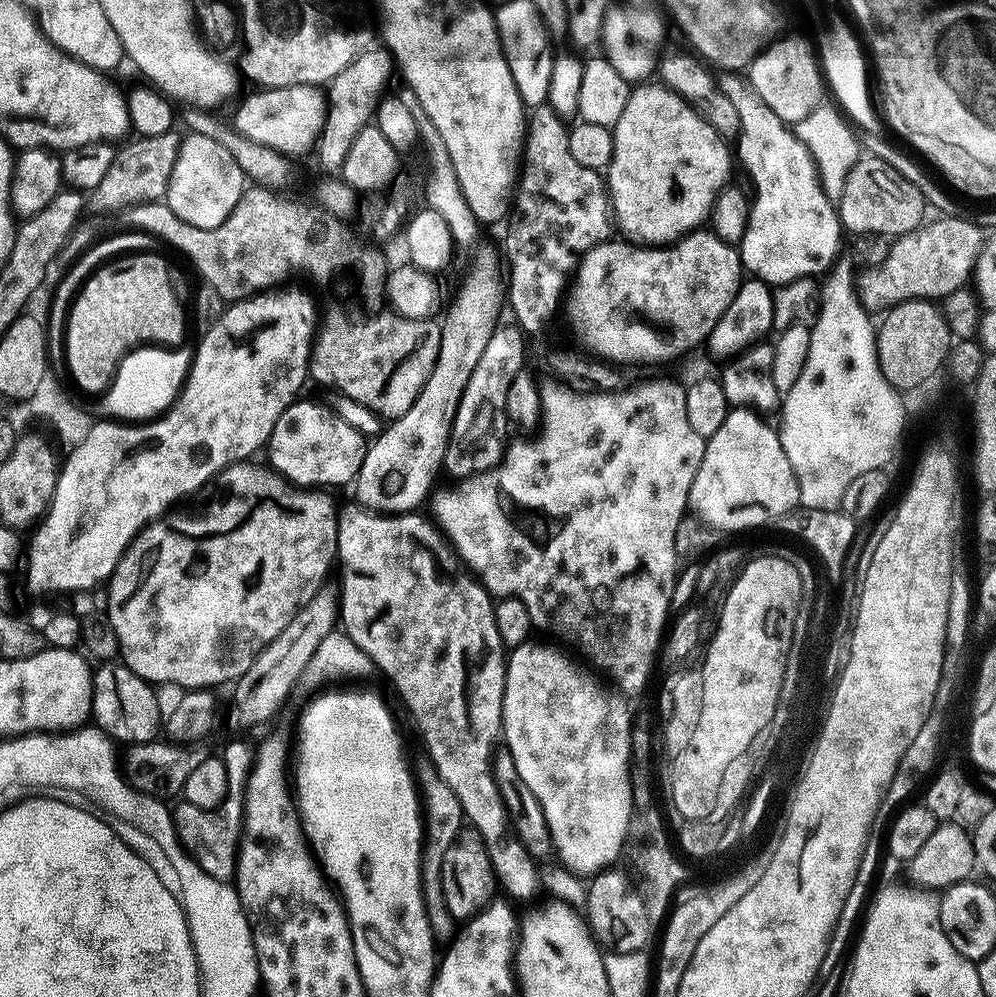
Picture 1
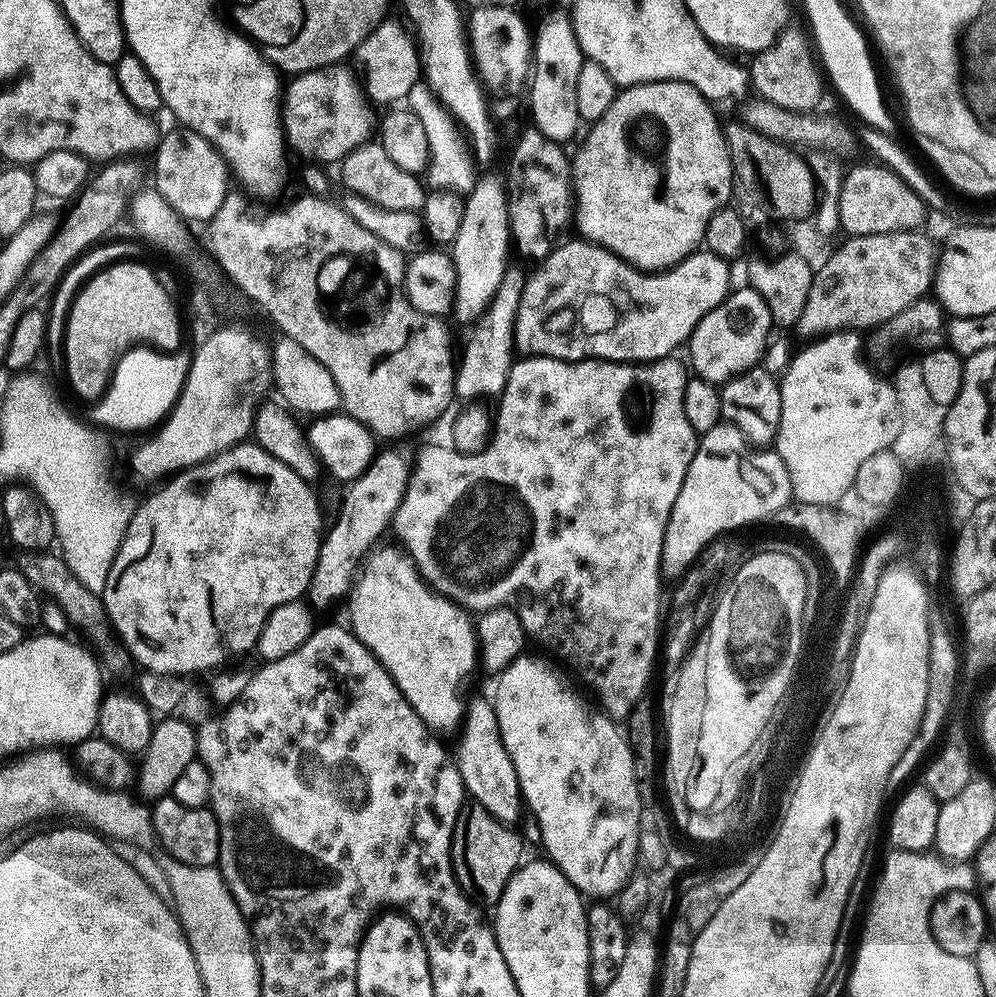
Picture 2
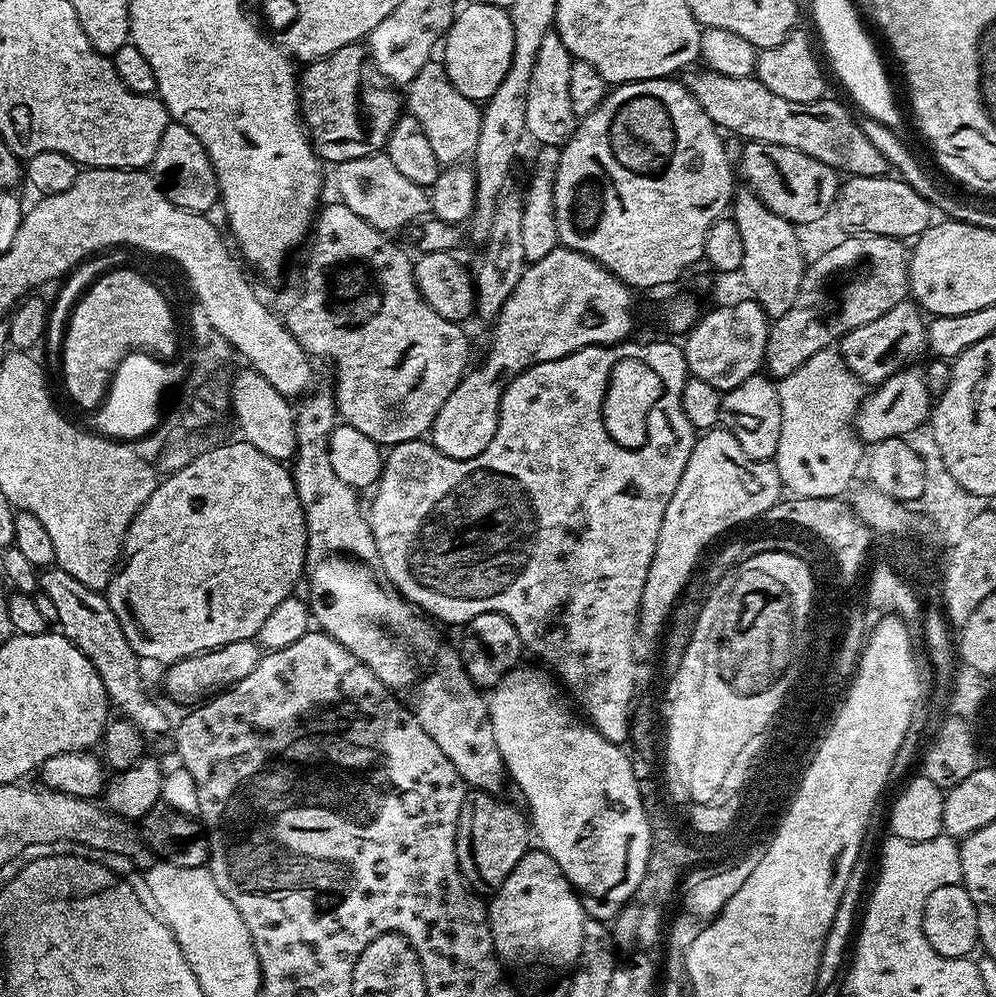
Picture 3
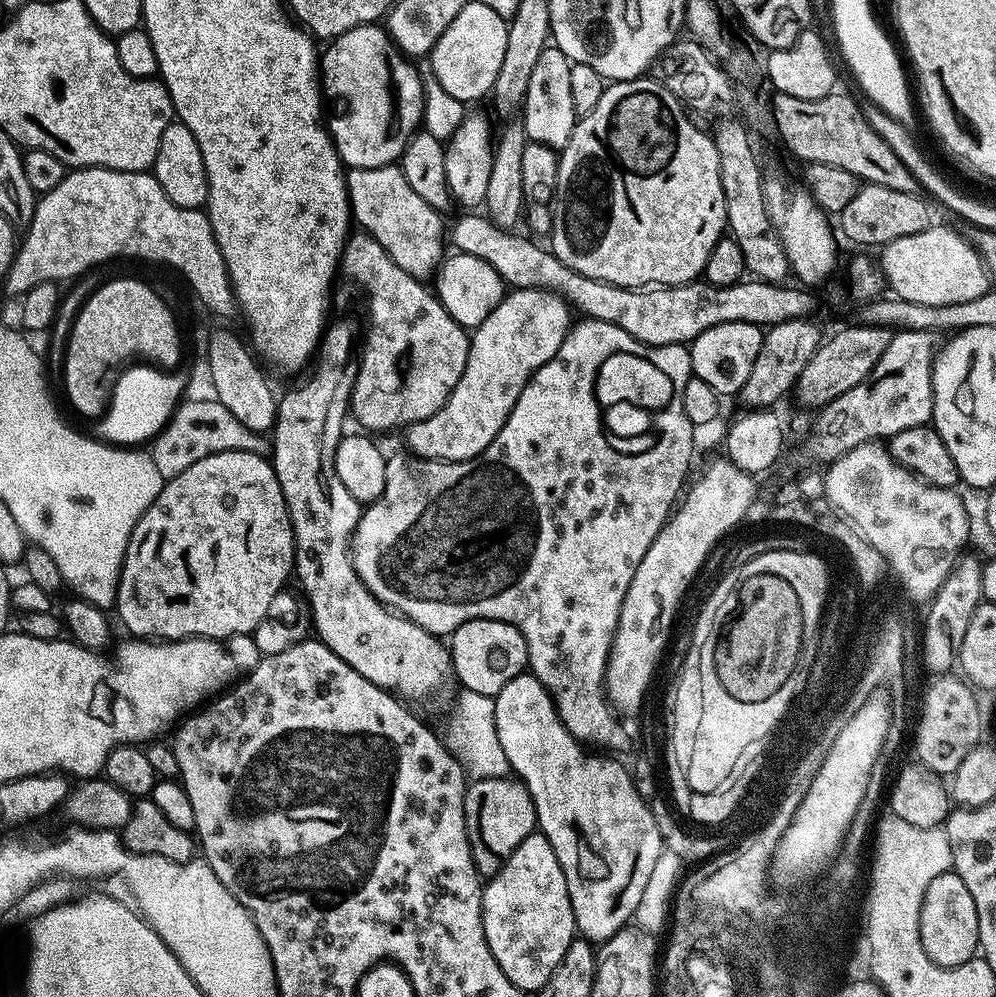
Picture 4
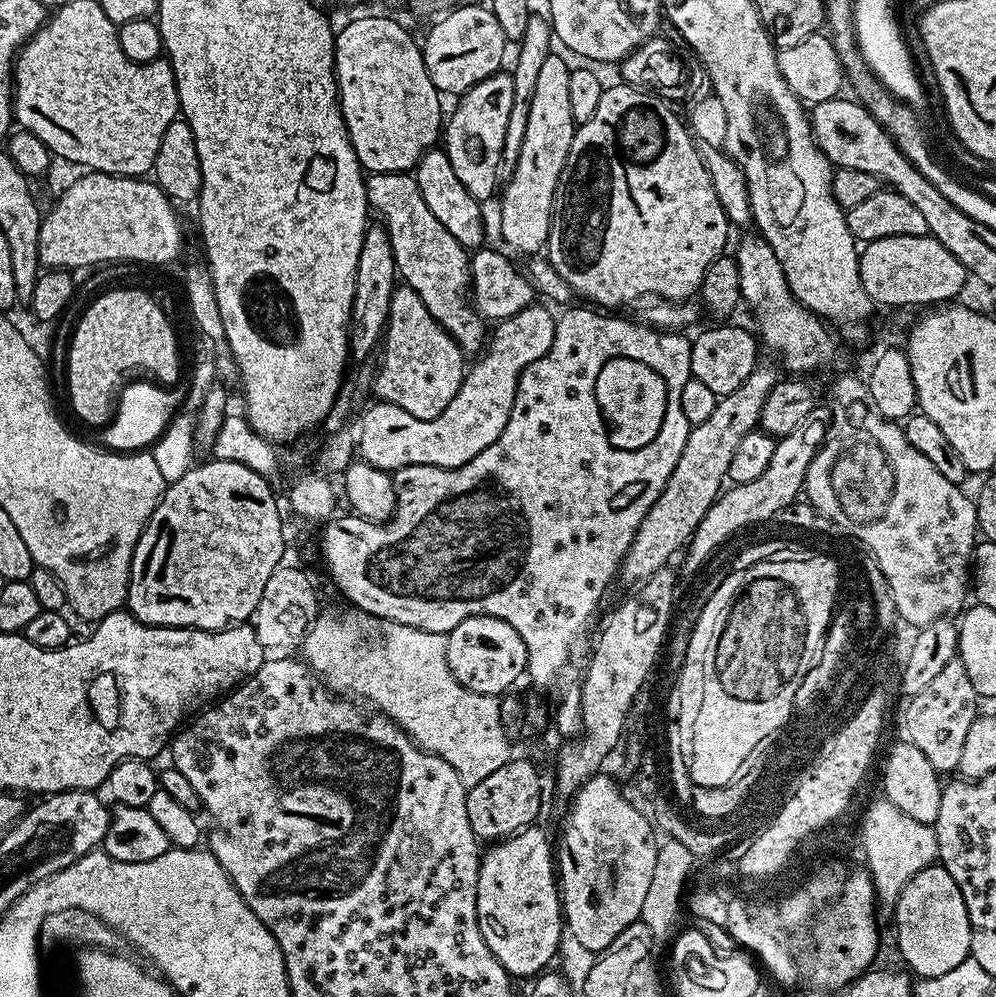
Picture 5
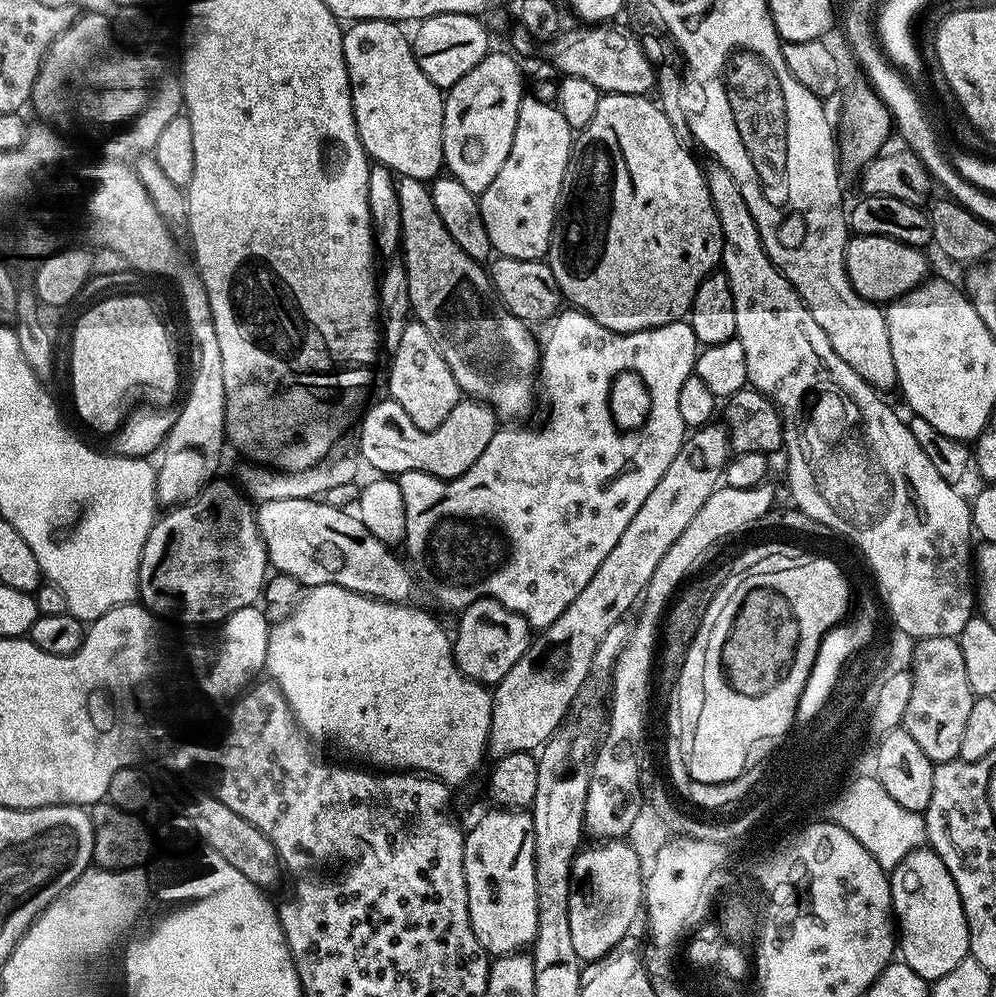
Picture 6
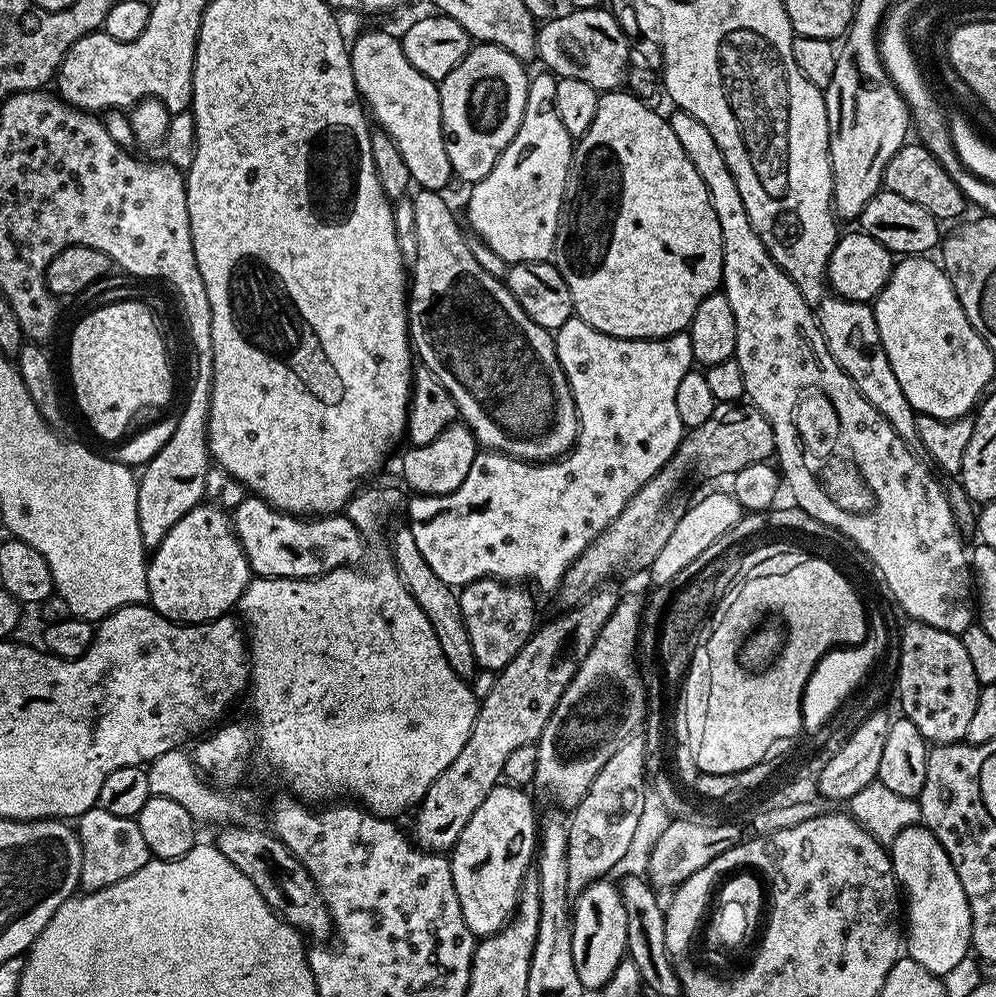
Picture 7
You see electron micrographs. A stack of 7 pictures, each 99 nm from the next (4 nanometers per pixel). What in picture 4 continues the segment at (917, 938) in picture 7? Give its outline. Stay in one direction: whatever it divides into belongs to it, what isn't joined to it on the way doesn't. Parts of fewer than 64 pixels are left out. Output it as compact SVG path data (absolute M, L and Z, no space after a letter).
M953 871L934 878L934 882L926 886L920 907L920 945L929 958L943 968L957 968L977 955L980 946L978 910L974 898L970 898L970 890L966 890L966 882Z

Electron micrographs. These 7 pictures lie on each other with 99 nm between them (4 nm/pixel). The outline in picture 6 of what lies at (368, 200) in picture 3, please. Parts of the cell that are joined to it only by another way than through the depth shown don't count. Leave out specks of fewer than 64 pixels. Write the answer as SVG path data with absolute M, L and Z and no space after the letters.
M401 176L397 179L396 189L398 190L398 210L401 211L402 224L402 238L400 239L399 251L402 253L406 278L410 282L410 298L408 302L415 323L424 326L426 328L426 334L430 334L430 338L434 338L434 342L438 346L442 358L446 360L446 366L450 368L450 374L454 374L454 382L458 382L460 391L465 397L474 400L483 400L484 403L492 407L492 411L496 413L501 421L519 421L516 419L523 412L530 411L532 403L538 400L538 373L540 370L541 345L538 343L538 340L532 337L532 332L528 329L531 327L514 314L510 314L510 310L506 310L504 303L496 297L496 291L492 288L492 277L486 271L485 265L479 260L470 258L470 254L466 254L466 250L462 250L462 246L458 246L458 242L454 242L454 238L450 238L450 233L447 232L446 226L442 226L442 218L438 218L438 210L434 210L434 200L429 185L418 178Z

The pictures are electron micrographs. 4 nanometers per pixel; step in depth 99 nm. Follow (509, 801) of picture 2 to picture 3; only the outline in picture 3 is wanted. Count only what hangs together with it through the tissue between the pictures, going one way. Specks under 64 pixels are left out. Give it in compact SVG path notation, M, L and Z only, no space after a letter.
M440 644L436 648L436 668L430 669L424 680L417 682L410 707L422 730L426 730L426 734L438 742L442 754L454 762L454 770L458 770L465 785L477 792L496 794L501 791L499 788L503 786L504 780L506 784L506 769L494 738L492 722L488 719L485 697L480 695L481 689L464 669L461 653Z

